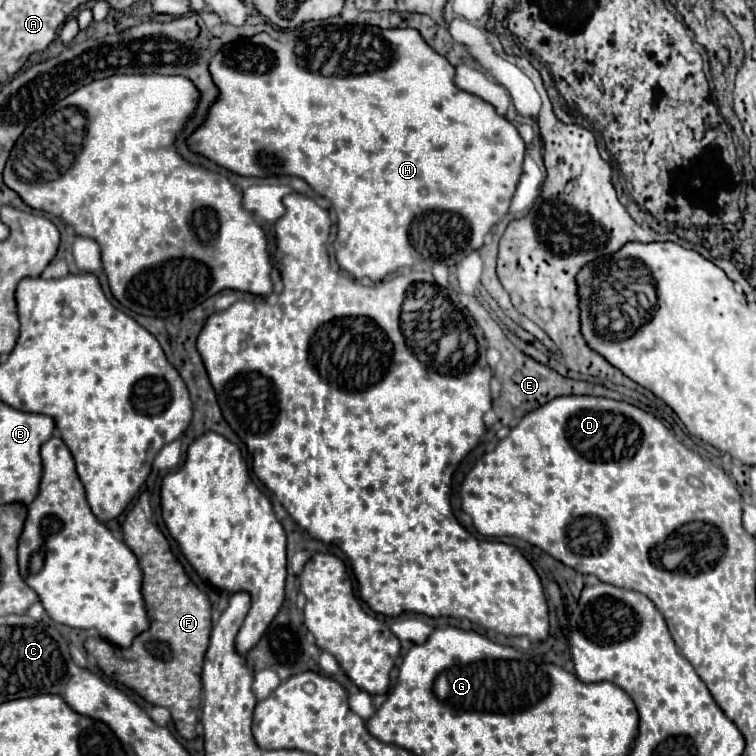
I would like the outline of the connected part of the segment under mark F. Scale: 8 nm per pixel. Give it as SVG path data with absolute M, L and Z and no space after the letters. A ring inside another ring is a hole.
M146 492L140 494L134 508L128 512L122 532L124 542L134 550L134 554L138 554L138 562L144 572L146 582L142 592L146 594L150 628L142 632L128 650L120 650L102 638L88 638L84 644L86 652L98 660L100 670L108 678L136 690L150 704L168 708L180 736L192 740L196 738L196 724L202 702L202 662L212 630L210 600L188 578L184 566L172 554L170 542L152 522L152 508Z

